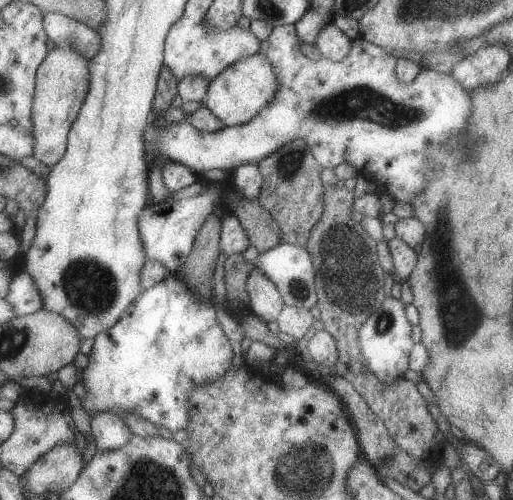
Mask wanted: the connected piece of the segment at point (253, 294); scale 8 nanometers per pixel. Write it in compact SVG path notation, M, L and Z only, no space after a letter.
M256 267L248 272L246 280L246 292L248 292L248 306L252 314L263 320L268 326L272 326L275 318L285 307L280 293L273 282L266 278Z

